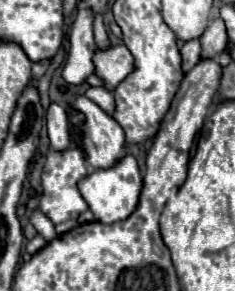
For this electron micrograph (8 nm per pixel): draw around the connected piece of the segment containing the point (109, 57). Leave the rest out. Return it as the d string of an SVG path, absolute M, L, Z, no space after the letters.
M126 45L110 47L108 51L94 53L96 75L106 83L118 87L132 71L134 71L134 57L126 49Z

